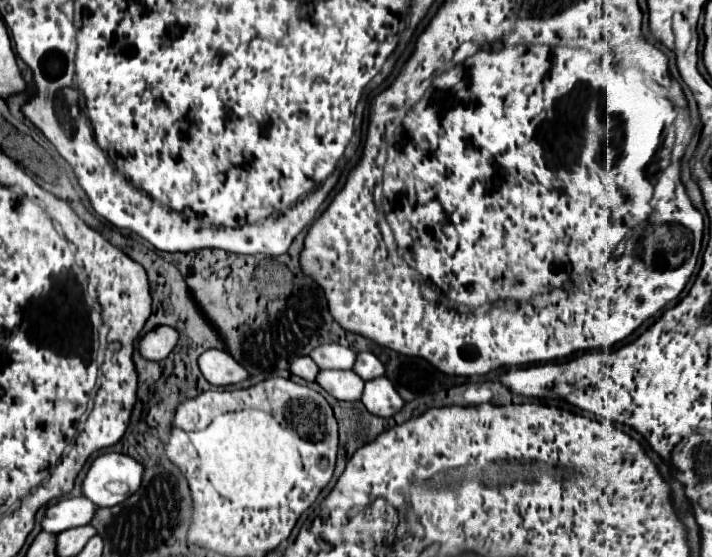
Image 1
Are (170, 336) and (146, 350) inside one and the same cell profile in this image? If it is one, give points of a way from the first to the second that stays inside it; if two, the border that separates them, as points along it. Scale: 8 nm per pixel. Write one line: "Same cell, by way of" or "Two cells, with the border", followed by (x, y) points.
Same cell, by way of (161, 344)

